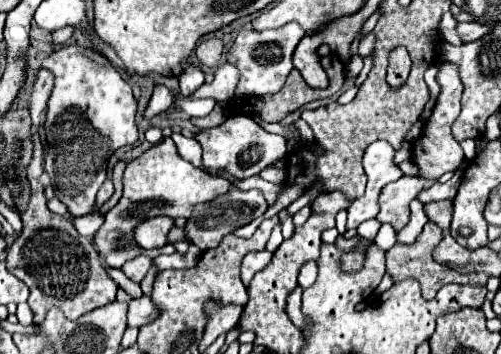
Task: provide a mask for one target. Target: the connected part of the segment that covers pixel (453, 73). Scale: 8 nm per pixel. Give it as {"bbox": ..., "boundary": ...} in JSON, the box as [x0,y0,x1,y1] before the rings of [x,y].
{"bbox":[413,62,465,179],"boundary":[[[442,62],[437,74],[437,81],[440,84],[440,94],[435,101],[435,107],[425,121],[423,133],[413,141],[413,161],[415,167],[419,169],[419,179],[439,179],[447,171],[457,171],[461,161],[465,159],[461,145],[455,141],[451,133],[451,125],[459,115],[461,109],[461,98],[463,93],[463,84],[461,82],[457,66],[450,62]]]}

